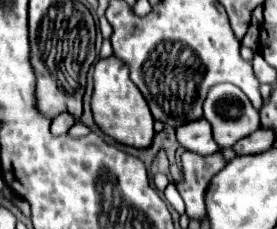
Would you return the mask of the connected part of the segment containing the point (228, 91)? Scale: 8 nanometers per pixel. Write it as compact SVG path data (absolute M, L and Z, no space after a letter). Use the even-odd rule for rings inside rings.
M216 84L204 100L204 118L210 122L220 148L232 148L240 138L260 128L260 114L232 84Z

